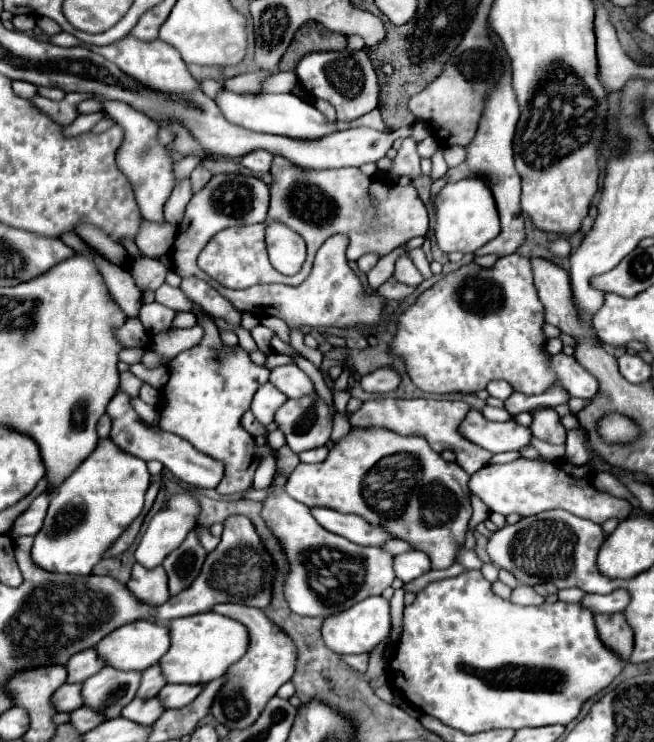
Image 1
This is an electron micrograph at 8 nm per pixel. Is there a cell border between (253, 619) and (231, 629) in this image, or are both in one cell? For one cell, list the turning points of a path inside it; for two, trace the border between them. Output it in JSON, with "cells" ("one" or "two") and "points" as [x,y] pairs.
{"cells":"two","points":[[212,611],[237,619],[249,631],[250,642],[247,653],[239,662],[235,662],[235,665],[231,666],[225,675]]}

